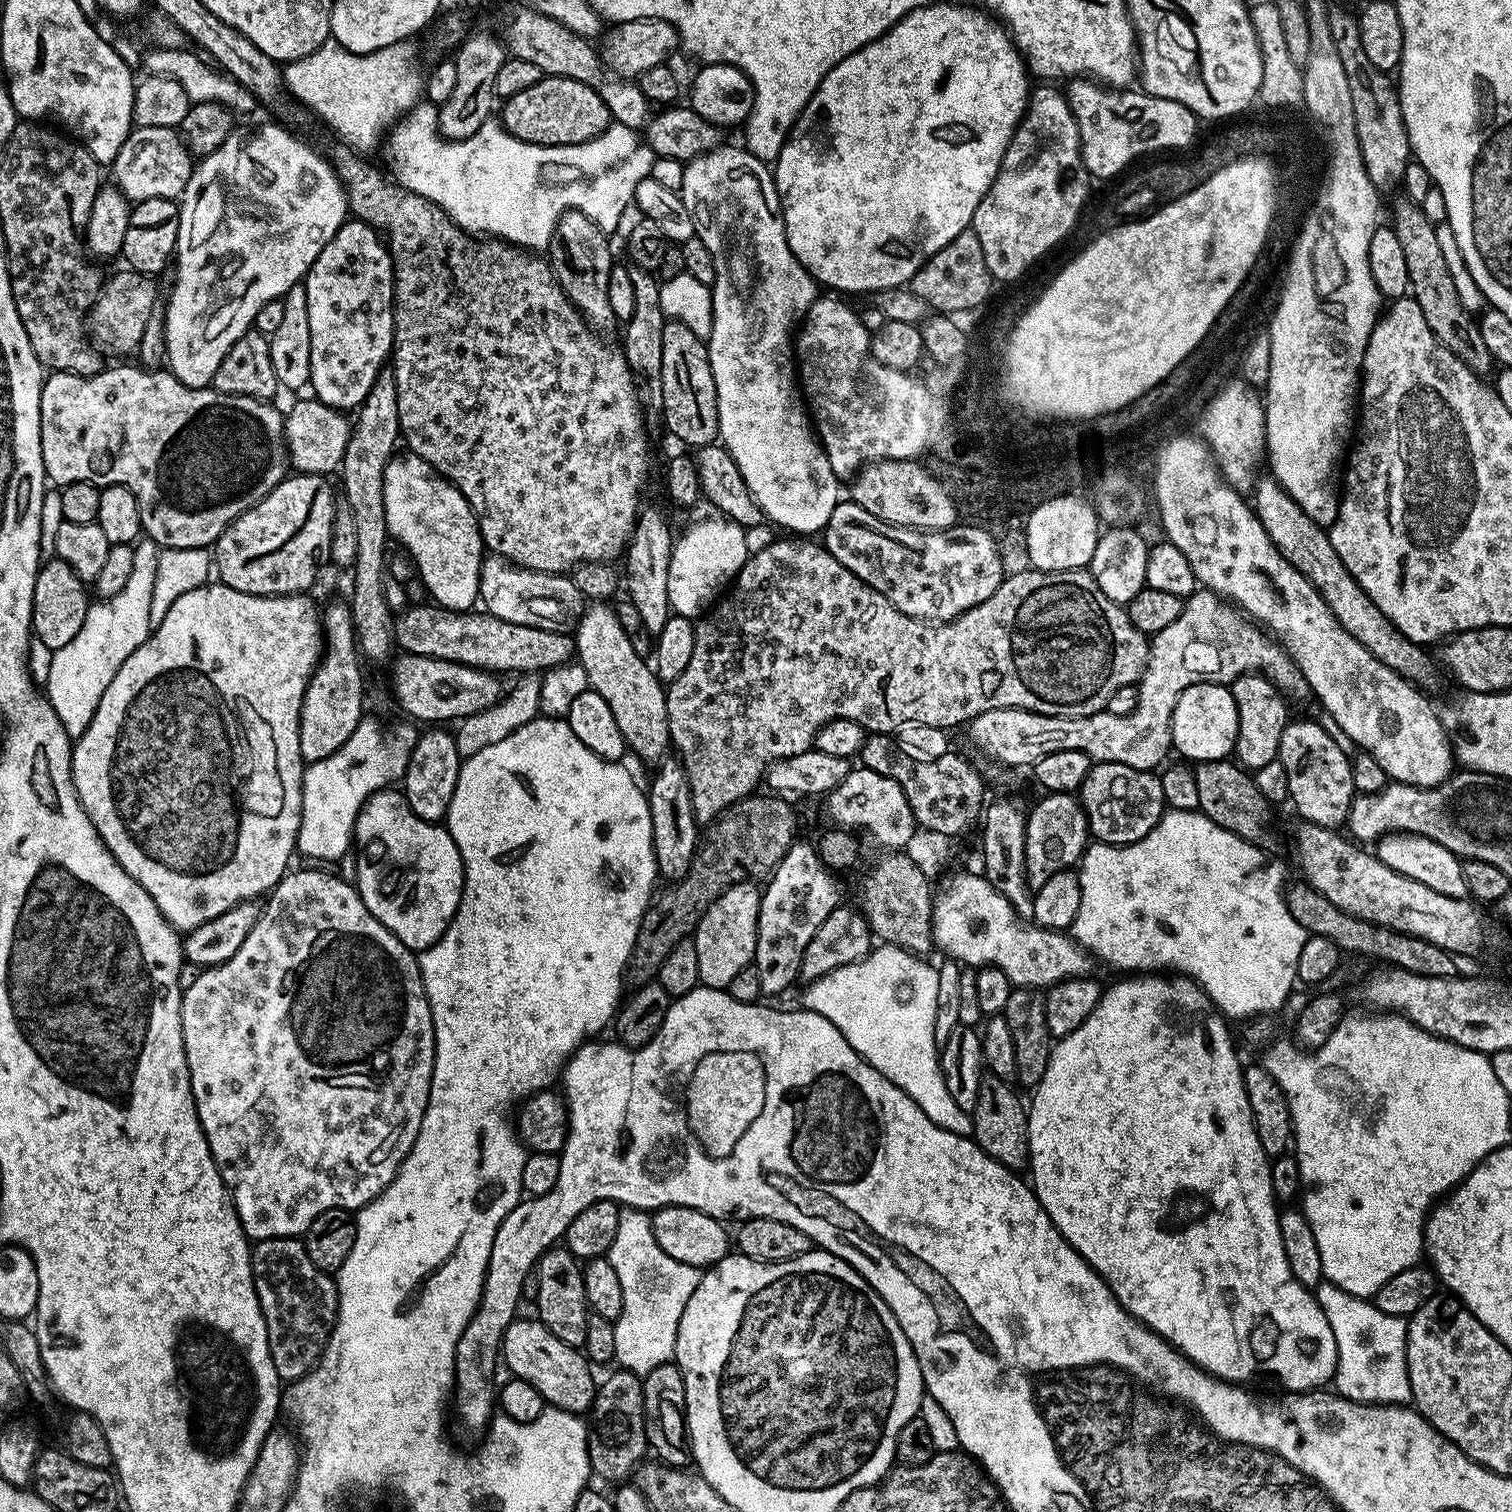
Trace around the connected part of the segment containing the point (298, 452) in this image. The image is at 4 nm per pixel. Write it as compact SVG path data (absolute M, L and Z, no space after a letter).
M315 398L300 400L292 409L287 409L284 417L284 441L288 443L288 459L291 467L297 473L306 476L328 476L340 467L342 458L346 454L346 444L350 442L352 424L345 413L339 408L331 408Z

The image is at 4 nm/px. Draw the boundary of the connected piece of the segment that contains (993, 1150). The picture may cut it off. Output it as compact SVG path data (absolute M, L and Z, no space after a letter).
M985 1071L980 1079L978 1086L977 1104L970 1113L972 1119L971 1135L974 1137L976 1144L990 1158L994 1158L999 1164L1005 1164L1007 1168L1020 1170L1020 1167L1029 1163L1028 1154L1028 1110L1025 1101L1020 1101L1016 1097L1016 1092L1012 1089L1013 1085L1007 1080L998 1078L994 1073Z

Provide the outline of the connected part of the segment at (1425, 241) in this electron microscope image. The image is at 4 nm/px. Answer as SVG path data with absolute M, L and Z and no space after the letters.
M1401 198L1392 208L1390 227L1396 232L1398 242L1402 242L1402 250L1406 253L1410 295L1418 302L1418 306L1422 306L1422 314L1426 314L1426 322L1440 345L1450 349L1471 372L1491 373L1494 368L1492 355L1490 350L1486 350L1486 342L1482 342L1479 323L1473 313L1462 306L1462 298L1458 298L1458 286L1454 286L1450 266L1442 254L1442 246L1438 246L1437 225L1426 218L1417 201Z

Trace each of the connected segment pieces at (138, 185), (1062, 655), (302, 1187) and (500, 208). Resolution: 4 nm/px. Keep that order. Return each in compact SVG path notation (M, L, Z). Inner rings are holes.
M162 126L133 127L126 138L122 150L112 159L110 171L115 187L119 188L129 202L139 202L150 198L176 200L183 197L186 182L190 182L194 167L194 157L188 151L179 131Z
M788 538L792 540L776 540L765 548L760 548L749 555L748 561L742 566L740 575L734 581L732 593L729 591L696 624L694 634L694 654L690 654L690 662L686 670L678 674L673 684L667 685L666 714L670 726L671 747L686 770L686 778L690 782L690 798L694 806L696 823L707 826L718 819L730 806L744 800L757 791L756 788L765 779L768 767L782 758L802 754L816 743L816 735L831 720L853 720L858 722L869 733L895 733L906 724L925 724L945 730L953 730L961 724L967 725L978 714L986 714L986 710L999 708L1021 708L1027 712L1037 712L1047 716L1092 716L1103 712L1109 707L1112 698L1121 688L1133 686L1144 673L1148 661L1149 637L1130 622L1127 611L1115 604L1098 586L1091 571L1075 572L1016 572L1005 575L1004 581L978 606L964 612L952 620L929 622L915 620L912 616L902 614L890 598L886 598L878 590L874 590L862 578L858 578L838 558L834 558L819 543L811 544L808 538Z
M304 868L301 872L292 870L281 876L280 881L276 883L276 887L271 889L267 900L268 905L265 903L260 909L258 922L254 922L254 930L250 930L250 934L246 934L246 942L242 942L242 946L238 946L234 958L230 958L226 962L211 968L203 969L199 978L196 979L194 986L184 990L180 998L184 1049L186 1050L186 1062L188 1063L188 1073L190 1074L192 1097L196 1103L196 1113L200 1119L200 1125L204 1131L206 1142L212 1151L214 1162L220 1171L220 1177L224 1180L224 1187L230 1190L230 1199L232 1205L236 1207L240 1224L244 1227L244 1234L252 1242L303 1237L304 1233L308 1231L310 1222L314 1222L314 1218L318 1218L318 1214L322 1214L326 1210L334 1210L335 1208L359 1210L383 1192L384 1187L396 1177L396 1171L400 1169L401 1162L404 1161L406 1154L412 1148L412 1143L416 1141L416 1135L422 1126L422 1118L428 1105L430 1082L434 1074L434 1054L436 1053L432 1011L430 1010L430 1002L426 998L426 990L422 982L417 953L413 949L406 947L385 924L378 922L378 918L374 918L370 914L370 910L362 902L360 893L356 891L349 881L347 884L346 881L339 880L338 877L331 876L328 872L315 872L312 868Z
M427 102L416 104L408 112L404 113L387 133L386 148L388 144L388 164L392 167L393 173L391 172L391 175L394 177L395 183L402 185L406 190L410 190L422 198L426 198L430 202L434 202L462 231L483 234L485 237L502 240L525 250L547 249L550 238L554 234L554 226L558 222L558 218L563 212L569 212L570 210L578 210L582 214L586 214L586 218L590 218L600 228L605 230L618 227L620 224L620 215L627 210L628 206L630 208L630 205L633 203L635 187L643 179L651 177L652 167L657 158L655 151L653 151L650 145L645 143L641 133L637 129L627 128L615 122L609 124L605 132L598 134L598 138L594 138L590 142L571 144L570 146L542 146L541 144L522 142L518 138L511 136L503 124L500 123L499 119L496 118L489 118L476 134L471 134L465 140L446 140L440 134L437 109L437 105Z

